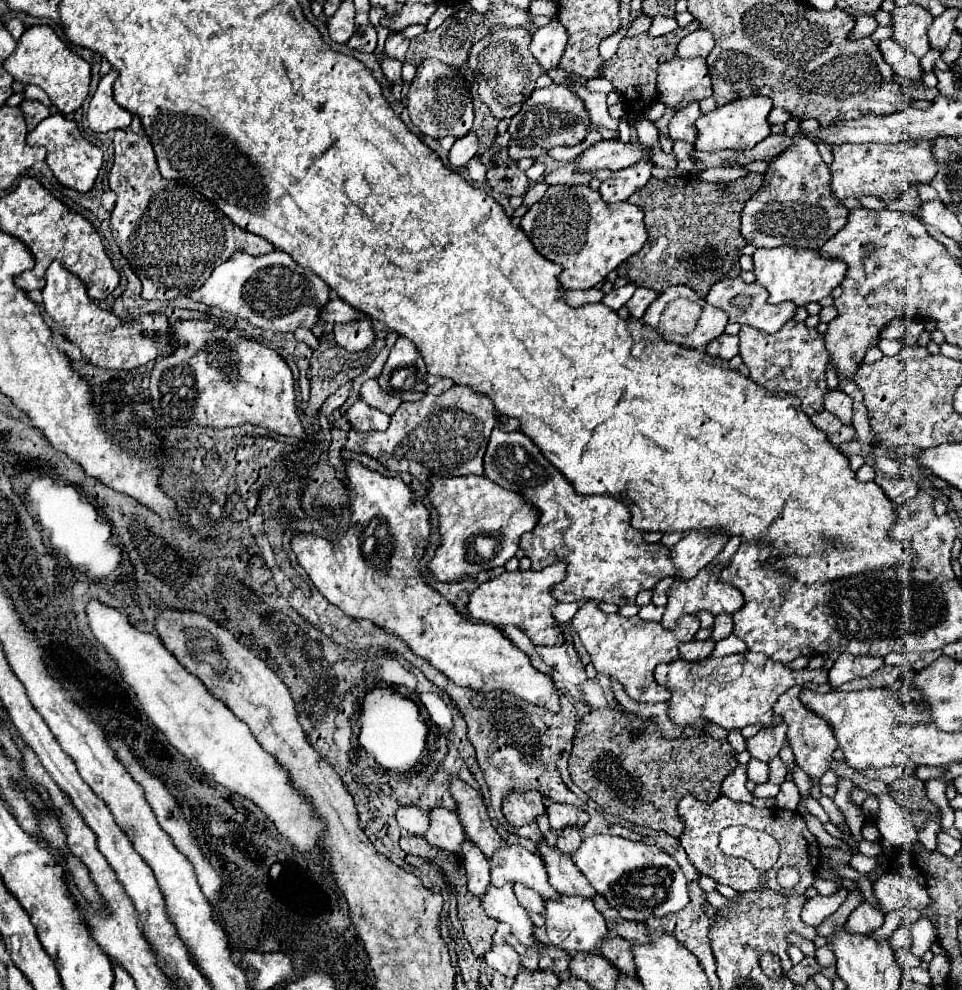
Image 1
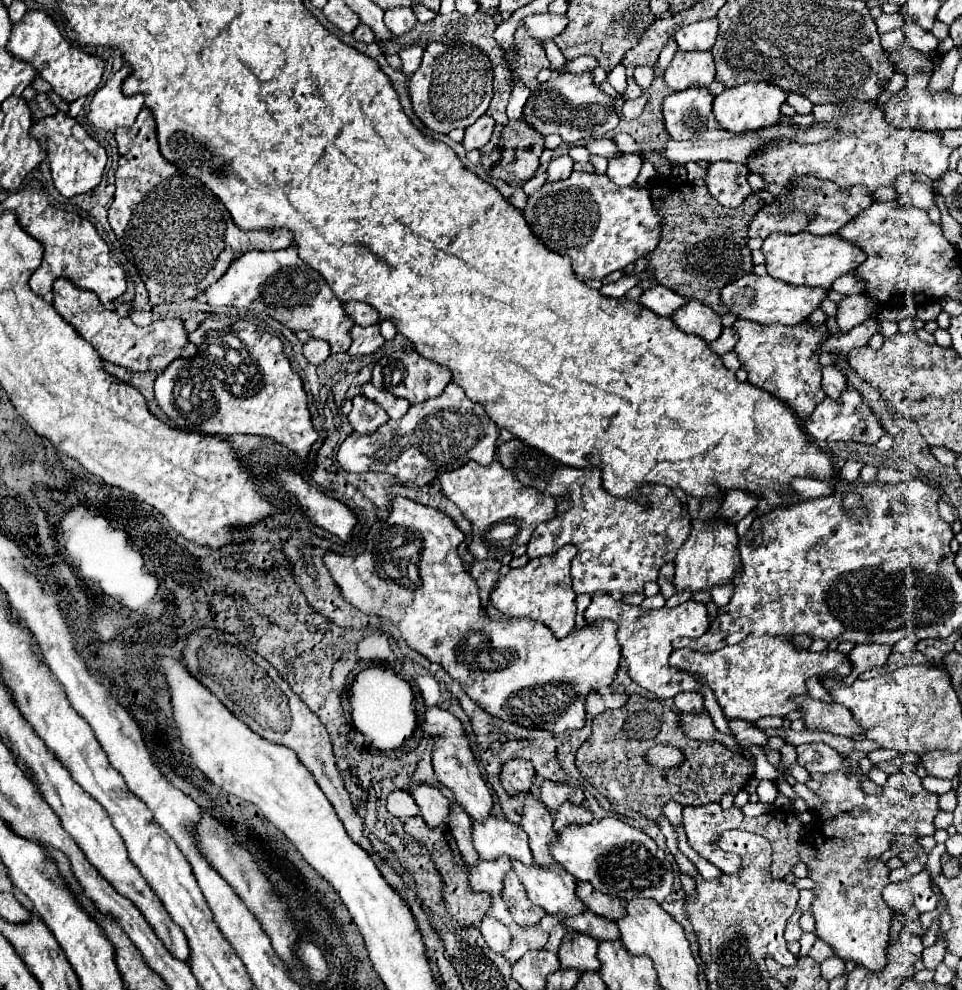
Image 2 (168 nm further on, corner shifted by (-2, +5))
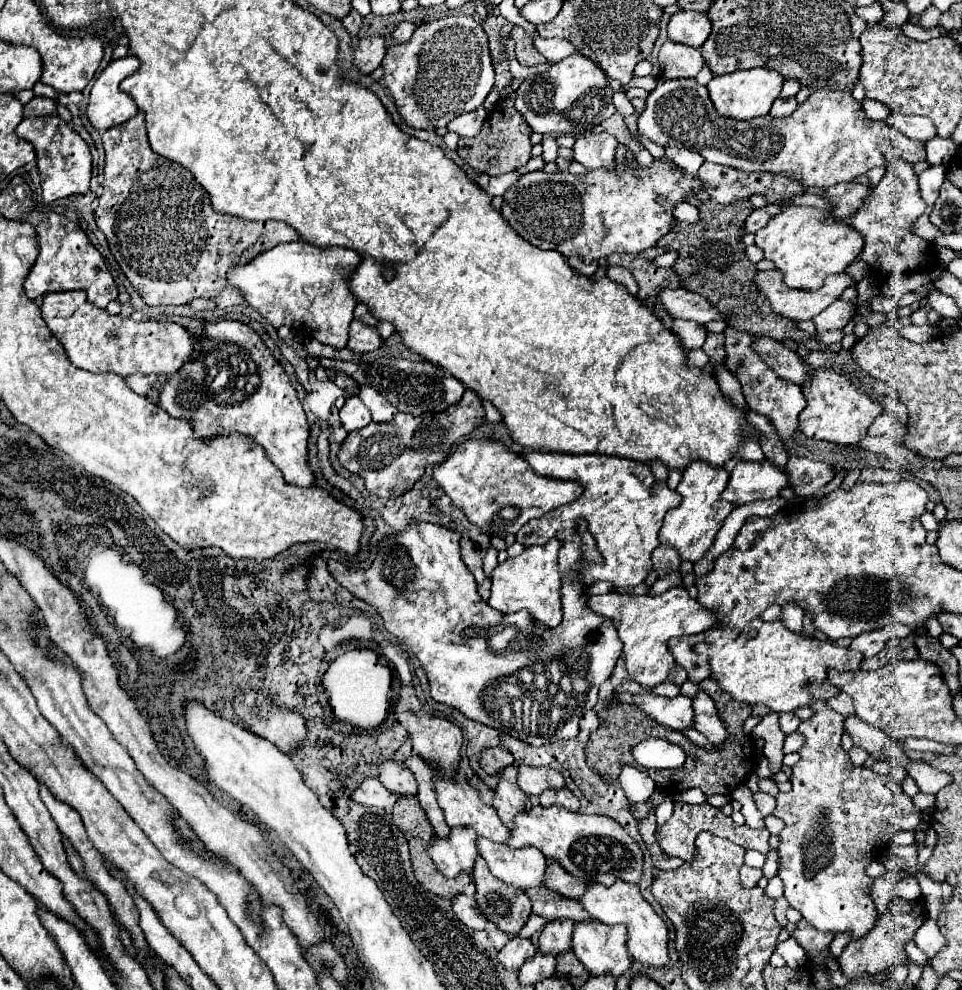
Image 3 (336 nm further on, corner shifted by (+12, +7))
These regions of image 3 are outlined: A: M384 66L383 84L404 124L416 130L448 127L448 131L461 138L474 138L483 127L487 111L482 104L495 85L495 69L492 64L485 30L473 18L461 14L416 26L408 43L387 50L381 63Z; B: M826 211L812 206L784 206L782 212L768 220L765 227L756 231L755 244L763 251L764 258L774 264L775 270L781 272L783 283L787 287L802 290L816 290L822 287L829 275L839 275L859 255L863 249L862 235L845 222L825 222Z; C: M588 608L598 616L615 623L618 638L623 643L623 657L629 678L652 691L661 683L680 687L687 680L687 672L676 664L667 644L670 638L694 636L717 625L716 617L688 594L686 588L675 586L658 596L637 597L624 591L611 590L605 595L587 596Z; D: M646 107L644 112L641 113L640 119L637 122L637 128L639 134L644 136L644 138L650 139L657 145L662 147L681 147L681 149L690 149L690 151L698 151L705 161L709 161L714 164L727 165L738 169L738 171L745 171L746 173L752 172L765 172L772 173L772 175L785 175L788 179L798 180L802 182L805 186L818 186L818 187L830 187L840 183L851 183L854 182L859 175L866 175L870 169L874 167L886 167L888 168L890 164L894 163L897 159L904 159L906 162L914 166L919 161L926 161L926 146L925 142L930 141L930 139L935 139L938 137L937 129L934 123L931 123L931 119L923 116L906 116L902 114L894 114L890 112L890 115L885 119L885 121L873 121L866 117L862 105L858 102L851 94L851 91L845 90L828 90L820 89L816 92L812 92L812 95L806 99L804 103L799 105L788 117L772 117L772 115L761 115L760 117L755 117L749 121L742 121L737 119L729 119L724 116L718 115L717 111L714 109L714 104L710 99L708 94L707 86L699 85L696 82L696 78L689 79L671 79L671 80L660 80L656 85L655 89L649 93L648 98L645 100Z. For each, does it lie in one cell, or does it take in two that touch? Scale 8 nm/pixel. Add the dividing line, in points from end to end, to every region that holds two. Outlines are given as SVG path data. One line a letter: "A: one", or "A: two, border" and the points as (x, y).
A: two, border (481, 106), (461, 112), (447, 126)
B: one
C: one
D: two, border (884, 122), (888, 122), (905, 136), (924, 142)

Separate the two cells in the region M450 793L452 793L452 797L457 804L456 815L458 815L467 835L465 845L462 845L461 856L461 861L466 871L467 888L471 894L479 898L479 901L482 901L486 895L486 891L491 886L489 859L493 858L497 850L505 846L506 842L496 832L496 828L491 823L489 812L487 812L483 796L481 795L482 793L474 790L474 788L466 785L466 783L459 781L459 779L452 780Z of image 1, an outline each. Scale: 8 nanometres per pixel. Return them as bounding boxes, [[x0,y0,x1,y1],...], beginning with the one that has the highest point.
[[450,779,506,859],[461,839,491,901]]

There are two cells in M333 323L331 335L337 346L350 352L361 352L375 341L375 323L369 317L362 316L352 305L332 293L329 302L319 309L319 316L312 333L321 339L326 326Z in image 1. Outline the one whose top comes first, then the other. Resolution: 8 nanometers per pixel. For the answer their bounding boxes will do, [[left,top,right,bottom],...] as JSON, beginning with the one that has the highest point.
[[311,293,361,339],[331,316,375,352]]

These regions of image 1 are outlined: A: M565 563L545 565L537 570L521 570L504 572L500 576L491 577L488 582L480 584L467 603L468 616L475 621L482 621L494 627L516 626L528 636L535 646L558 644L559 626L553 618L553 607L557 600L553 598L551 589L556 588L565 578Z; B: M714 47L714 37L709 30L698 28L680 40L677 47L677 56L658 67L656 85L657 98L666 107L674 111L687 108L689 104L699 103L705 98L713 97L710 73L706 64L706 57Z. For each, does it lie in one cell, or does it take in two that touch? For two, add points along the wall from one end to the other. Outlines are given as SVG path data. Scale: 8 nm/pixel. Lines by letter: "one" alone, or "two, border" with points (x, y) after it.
A: one
B: two, border (677, 56), (684, 58), (701, 57), (704, 59)

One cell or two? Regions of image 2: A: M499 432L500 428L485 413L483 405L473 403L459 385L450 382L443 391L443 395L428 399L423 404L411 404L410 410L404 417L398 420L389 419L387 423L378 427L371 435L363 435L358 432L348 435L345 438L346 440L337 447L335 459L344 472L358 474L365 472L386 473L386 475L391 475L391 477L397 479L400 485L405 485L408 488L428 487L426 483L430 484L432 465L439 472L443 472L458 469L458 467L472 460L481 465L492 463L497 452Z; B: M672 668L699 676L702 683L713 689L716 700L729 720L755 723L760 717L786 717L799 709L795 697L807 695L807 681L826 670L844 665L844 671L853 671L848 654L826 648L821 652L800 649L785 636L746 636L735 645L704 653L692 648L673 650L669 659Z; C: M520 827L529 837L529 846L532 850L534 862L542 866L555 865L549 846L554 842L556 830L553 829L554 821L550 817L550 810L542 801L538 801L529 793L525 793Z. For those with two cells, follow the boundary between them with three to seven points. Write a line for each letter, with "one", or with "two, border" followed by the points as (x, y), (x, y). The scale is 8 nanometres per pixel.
A: one
B: one
C: one

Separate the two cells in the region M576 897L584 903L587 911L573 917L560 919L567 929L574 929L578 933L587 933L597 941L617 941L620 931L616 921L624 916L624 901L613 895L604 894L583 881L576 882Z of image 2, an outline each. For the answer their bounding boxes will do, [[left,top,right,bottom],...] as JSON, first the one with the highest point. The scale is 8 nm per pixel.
[[576,882,624,922],[560,910,621,941]]

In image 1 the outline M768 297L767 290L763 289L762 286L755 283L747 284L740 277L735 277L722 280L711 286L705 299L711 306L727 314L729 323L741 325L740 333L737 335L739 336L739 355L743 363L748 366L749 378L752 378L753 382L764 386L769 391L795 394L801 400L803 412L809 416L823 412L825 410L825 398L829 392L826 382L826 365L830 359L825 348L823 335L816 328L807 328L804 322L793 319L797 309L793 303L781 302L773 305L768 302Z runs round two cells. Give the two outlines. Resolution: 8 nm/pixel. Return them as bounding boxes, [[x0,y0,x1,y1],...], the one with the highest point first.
[[705,277,797,334],[737,319,830,416]]

